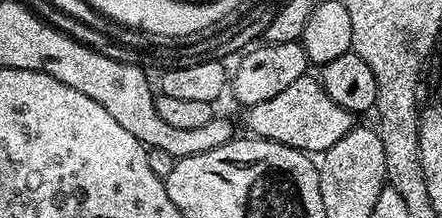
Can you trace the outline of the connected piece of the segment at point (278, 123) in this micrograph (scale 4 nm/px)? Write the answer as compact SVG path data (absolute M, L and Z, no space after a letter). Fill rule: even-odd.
M306 75L295 79L287 91L279 91L275 99L267 99L263 103L255 103L244 110L245 125L254 137L262 137L275 143L283 143L292 149L300 149L302 153L323 155L347 131L355 127L354 114L348 113L327 91L323 91L320 80L316 76Z

